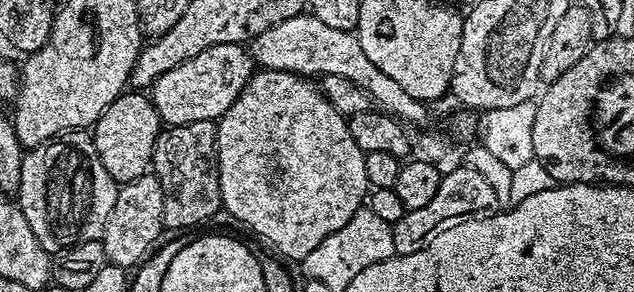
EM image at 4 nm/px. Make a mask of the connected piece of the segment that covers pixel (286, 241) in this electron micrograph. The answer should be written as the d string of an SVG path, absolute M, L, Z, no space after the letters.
M265 68L253 72L246 87L238 95L238 99L234 99L230 111L222 114L219 121L216 122L216 158L220 172L220 199L223 208L226 213L228 209L229 215L237 217L242 224L249 225L258 236L265 237L277 249L273 250L281 258L287 259L289 262L293 261L292 263L303 261L306 255L310 255L310 251L314 251L314 247L318 247L318 243L322 243L322 239L326 239L326 235L334 235L334 231L338 231L338 227L346 227L346 223L350 223L352 216L365 204L370 186L366 179L364 155L365 153L360 150L358 143L354 143L354 135L350 135L348 118L339 113L326 99L323 88L315 80L299 73Z

